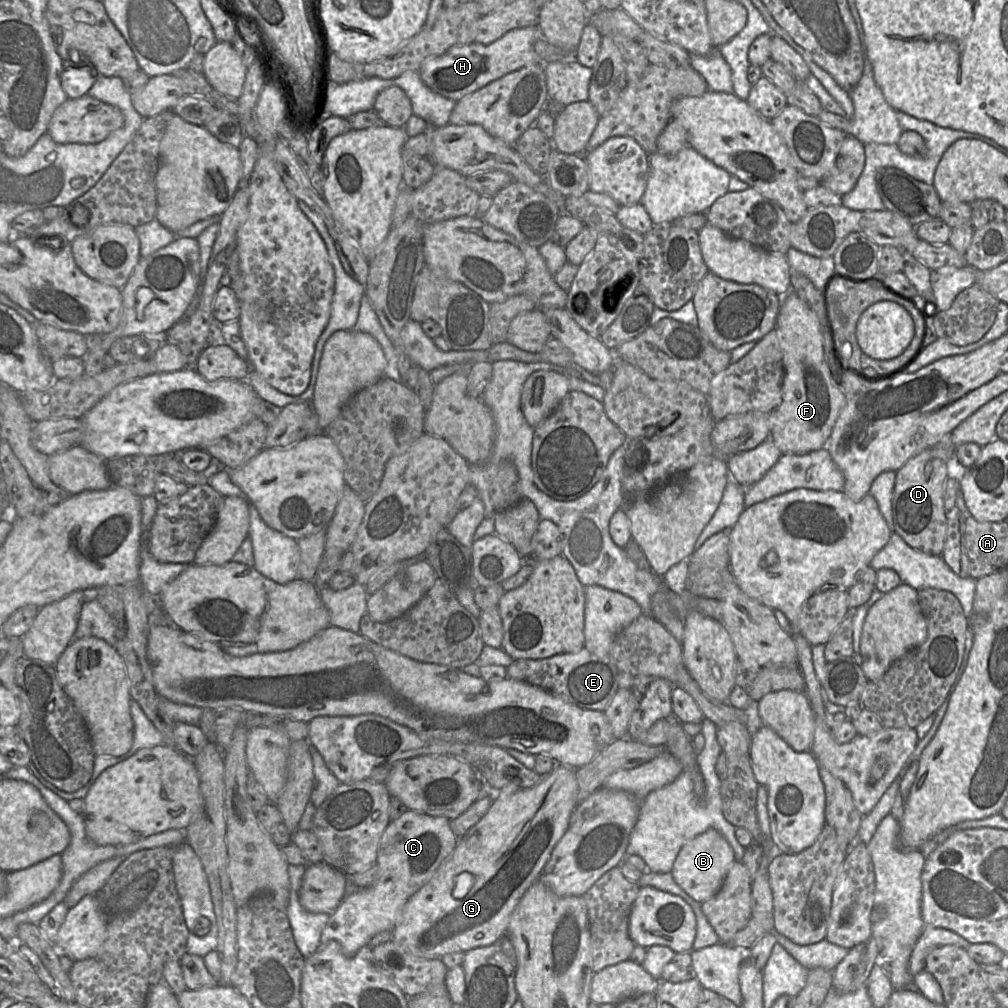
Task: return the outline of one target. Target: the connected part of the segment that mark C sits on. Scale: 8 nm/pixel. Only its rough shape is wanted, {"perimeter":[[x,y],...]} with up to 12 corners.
{"perimeter":[[407,810],[348,892],[320,945],[354,956],[392,930],[453,852],[450,820]]}

